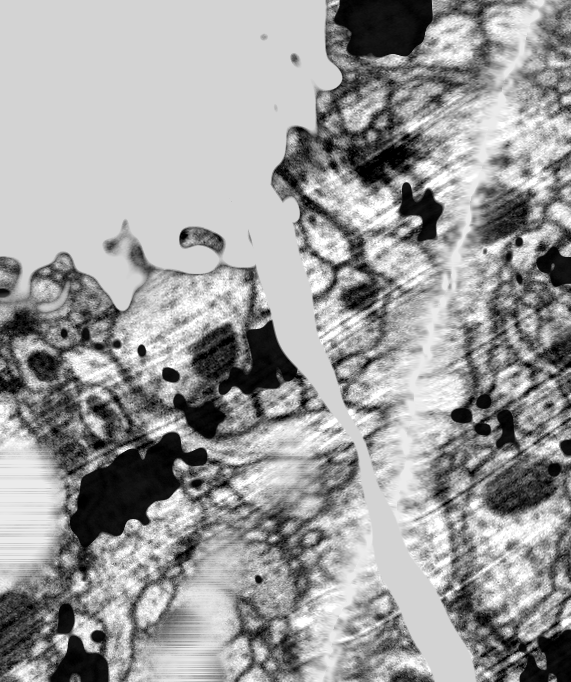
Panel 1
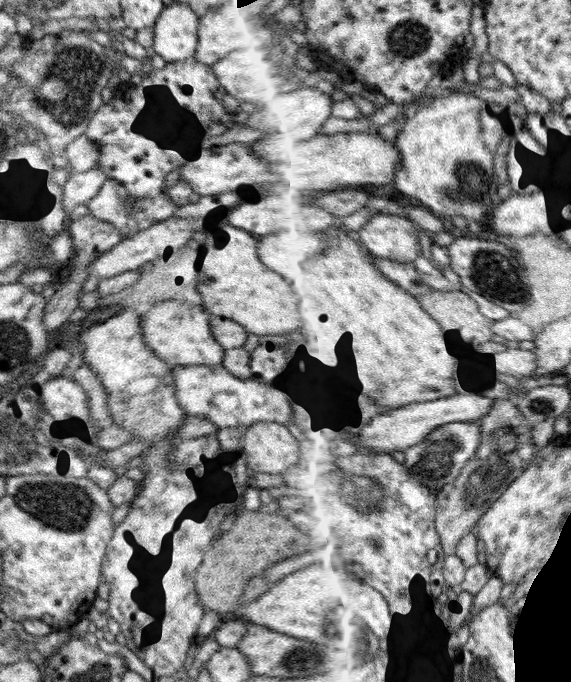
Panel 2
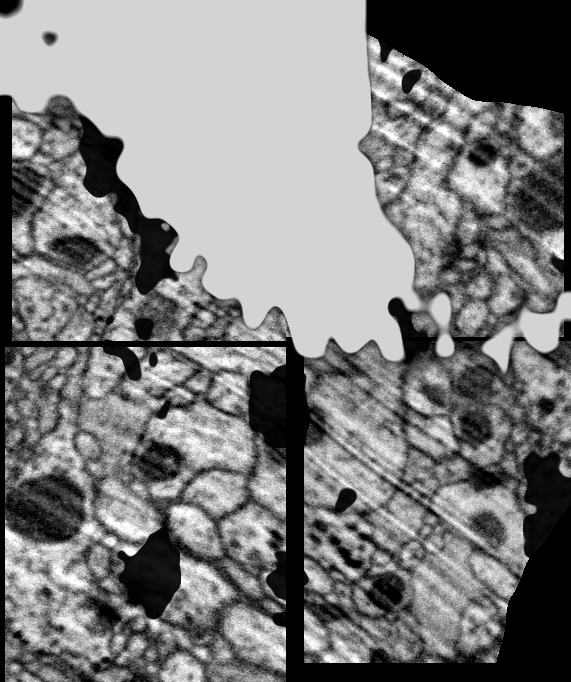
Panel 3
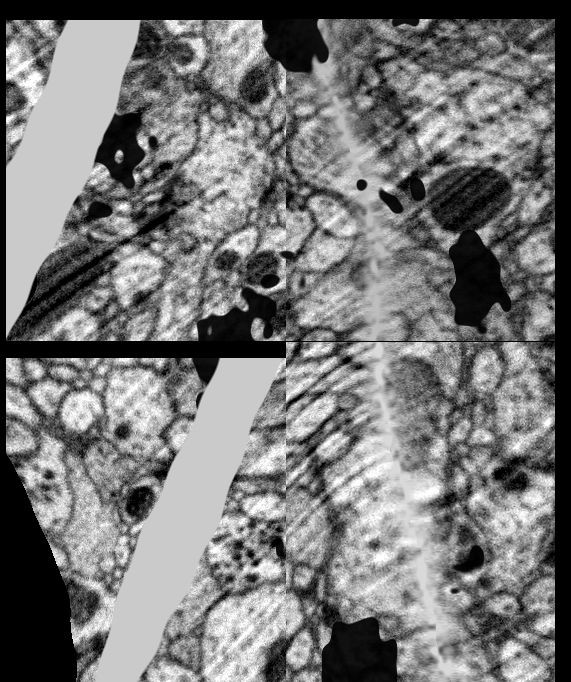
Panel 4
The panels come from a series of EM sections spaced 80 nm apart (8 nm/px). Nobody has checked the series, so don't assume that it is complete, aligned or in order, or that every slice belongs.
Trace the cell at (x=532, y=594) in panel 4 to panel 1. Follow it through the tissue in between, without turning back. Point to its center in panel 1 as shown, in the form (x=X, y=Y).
(x=536, y=625)

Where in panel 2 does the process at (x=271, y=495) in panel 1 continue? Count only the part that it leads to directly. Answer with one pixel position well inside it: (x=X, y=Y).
(x=267, y=448)

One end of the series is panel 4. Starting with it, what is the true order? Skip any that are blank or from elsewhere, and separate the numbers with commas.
4, 3, 1, 2

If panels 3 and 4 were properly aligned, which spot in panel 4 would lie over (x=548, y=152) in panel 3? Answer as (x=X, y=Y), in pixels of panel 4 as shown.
(x=74, y=313)

